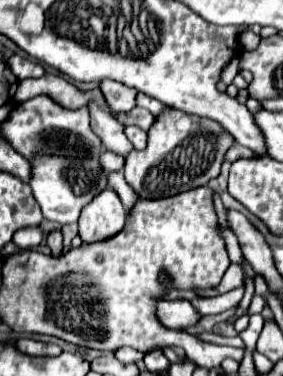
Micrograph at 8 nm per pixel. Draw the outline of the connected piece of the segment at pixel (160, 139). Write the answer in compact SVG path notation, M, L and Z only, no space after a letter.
M163 110L147 134L147 148L131 150L123 168L125 180L133 186L139 198L167 198L207 186L209 180L219 176L225 154L233 146L233 138L219 122L177 110Z

